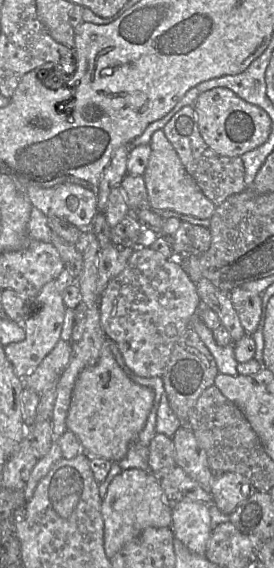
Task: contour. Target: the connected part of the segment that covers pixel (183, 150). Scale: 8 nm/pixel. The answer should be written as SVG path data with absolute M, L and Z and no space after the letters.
M184 106L163 127L163 132L172 144L187 173L193 178L203 194L217 207L228 197L244 192L245 168L240 157L226 157L217 154L204 142L192 106Z

